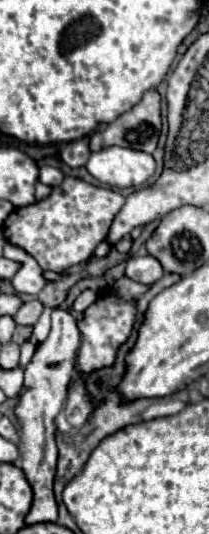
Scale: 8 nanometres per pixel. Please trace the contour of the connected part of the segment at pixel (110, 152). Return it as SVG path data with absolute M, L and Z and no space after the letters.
M107 147L97 151L87 161L87 171L101 183L125 189L139 187L155 173L155 159L145 151L127 147Z

